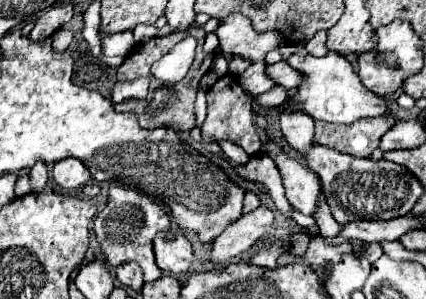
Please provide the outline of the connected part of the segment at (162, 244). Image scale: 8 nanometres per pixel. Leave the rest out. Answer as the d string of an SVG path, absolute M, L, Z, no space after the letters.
M171 226L165 232L157 232L153 240L153 252L157 266L167 274L183 274L193 262L191 242L177 226Z

